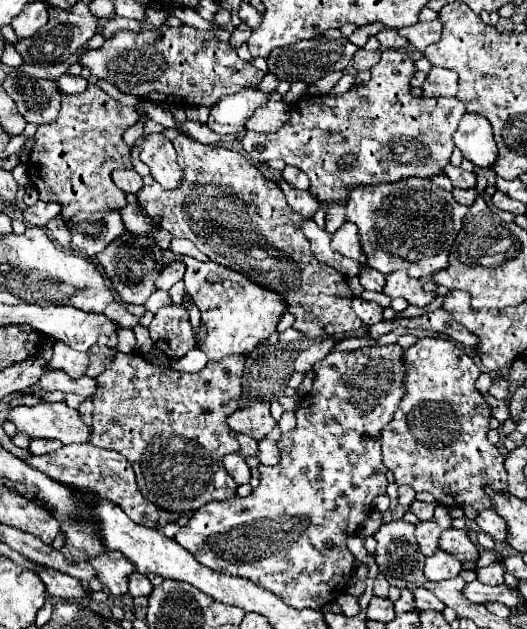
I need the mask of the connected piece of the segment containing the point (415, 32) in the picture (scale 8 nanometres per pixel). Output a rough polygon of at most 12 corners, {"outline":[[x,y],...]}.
{"outline":[[440,21],[402,27],[404,35],[418,51],[440,39]]}

